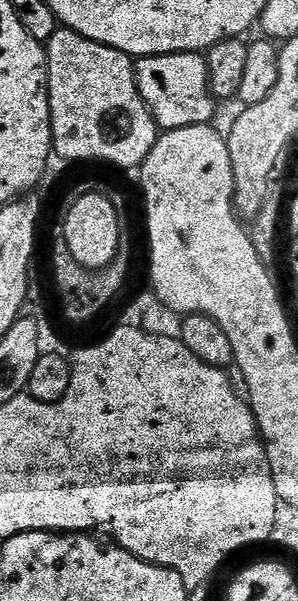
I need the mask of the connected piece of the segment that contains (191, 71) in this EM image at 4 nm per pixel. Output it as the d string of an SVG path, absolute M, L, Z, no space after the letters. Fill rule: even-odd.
M179 52L161 56L141 56L135 61L136 85L156 120L160 130L193 128L199 124L213 123L212 115L218 108L218 101L212 97L208 81L208 62L199 52Z

